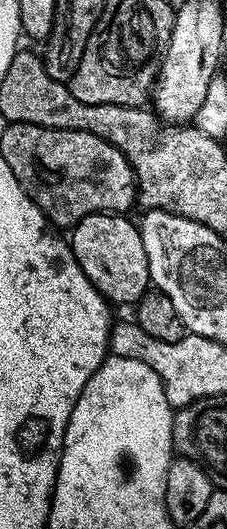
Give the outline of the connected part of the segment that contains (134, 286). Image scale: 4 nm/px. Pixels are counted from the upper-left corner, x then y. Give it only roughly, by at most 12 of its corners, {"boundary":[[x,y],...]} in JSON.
{"boundary":[[123,213],[69,231],[85,277],[112,305],[152,286],[141,233]]}

